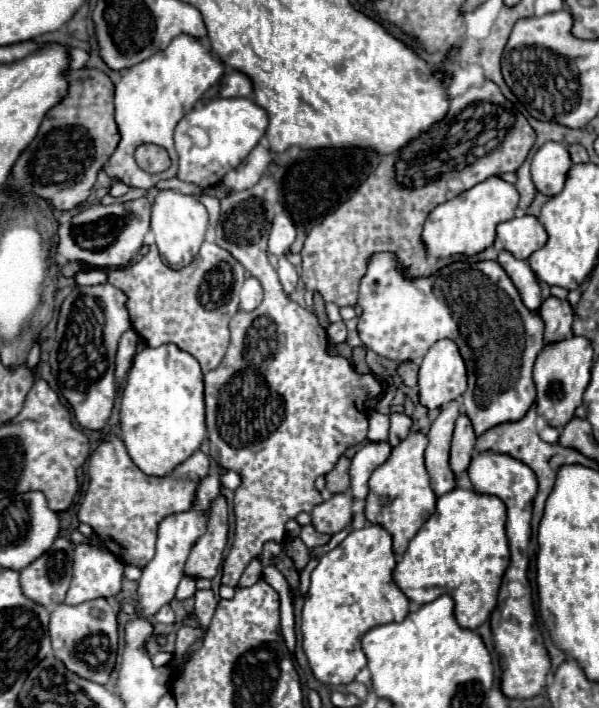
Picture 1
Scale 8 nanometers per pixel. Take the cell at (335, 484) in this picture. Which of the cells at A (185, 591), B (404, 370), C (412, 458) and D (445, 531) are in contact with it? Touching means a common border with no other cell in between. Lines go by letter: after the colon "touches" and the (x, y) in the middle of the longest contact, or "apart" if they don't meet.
A: apart
B: apart
C: apart
D: apart

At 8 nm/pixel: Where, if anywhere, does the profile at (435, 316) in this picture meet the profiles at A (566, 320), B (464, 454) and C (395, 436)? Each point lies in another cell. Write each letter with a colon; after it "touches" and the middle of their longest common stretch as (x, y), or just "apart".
A: touches (544, 324)
B: touches (470, 423)
C: apart

